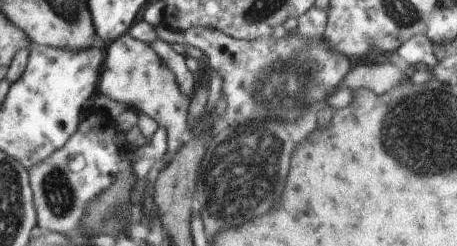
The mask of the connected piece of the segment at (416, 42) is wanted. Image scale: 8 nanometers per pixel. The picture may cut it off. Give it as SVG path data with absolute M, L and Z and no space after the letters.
M425 34L409 38L397 51L400 63L415 68L433 69L440 61L435 57L433 42Z

